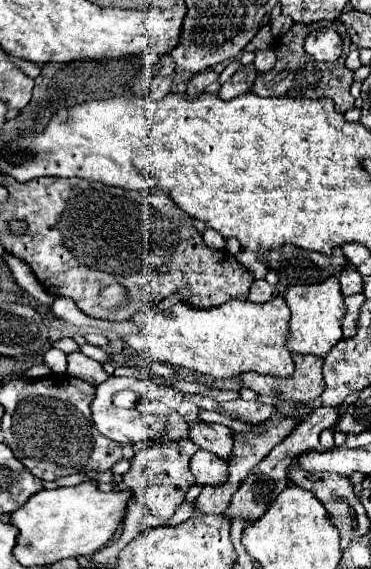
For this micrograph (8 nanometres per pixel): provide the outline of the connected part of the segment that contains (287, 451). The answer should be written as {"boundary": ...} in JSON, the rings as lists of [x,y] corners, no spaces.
{"boundary":[[[320,406],[318,410],[310,412],[300,424],[298,428],[292,430],[290,436],[286,436],[278,446],[274,446],[274,450],[258,464],[254,466],[248,476],[244,478],[244,482],[240,484],[238,492],[232,496],[232,502],[230,506],[226,508],[226,514],[230,518],[244,518],[244,520],[256,520],[260,518],[272,504],[272,500],[276,500],[276,496],[288,486],[288,480],[286,480],[286,474],[288,474],[288,466],[292,464],[292,460],[296,456],[300,456],[302,452],[306,450],[318,450],[320,448],[320,442],[318,442],[318,436],[322,430],[330,428],[332,424],[336,424],[338,420],[338,410],[336,408],[324,408]]]}

